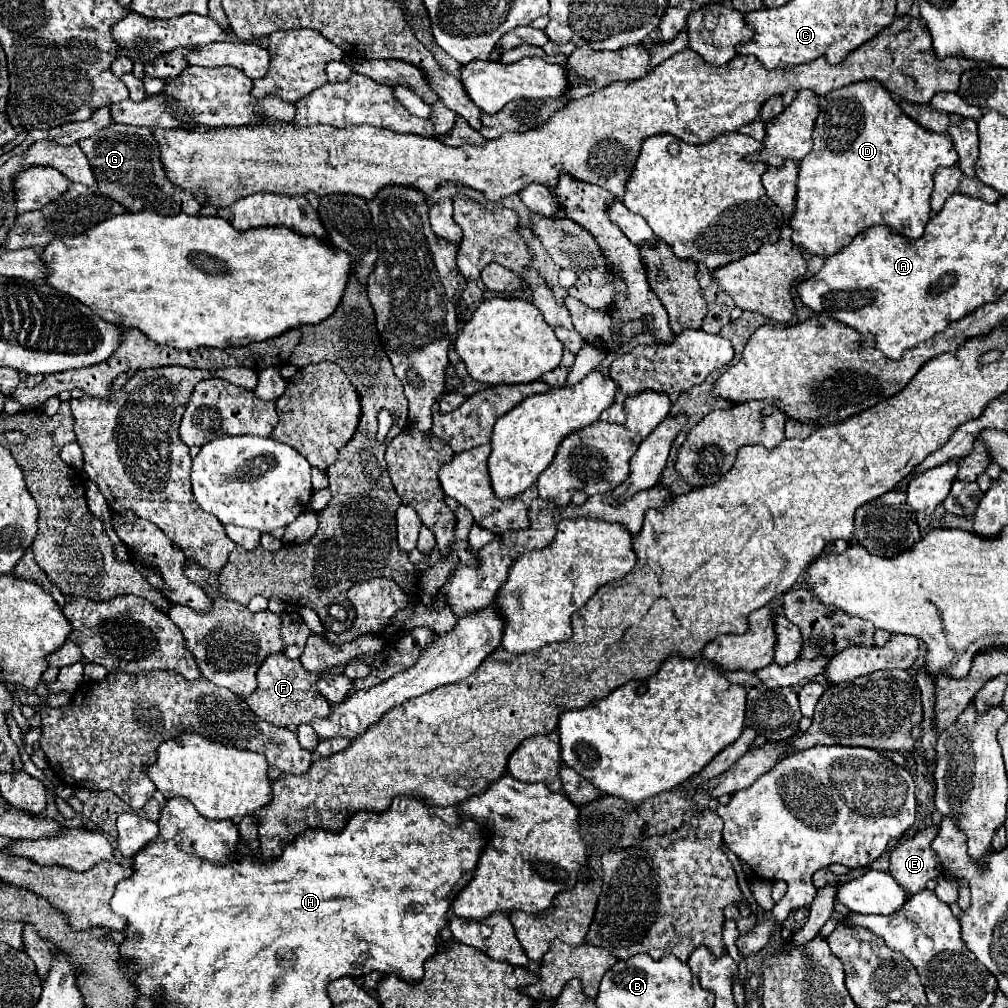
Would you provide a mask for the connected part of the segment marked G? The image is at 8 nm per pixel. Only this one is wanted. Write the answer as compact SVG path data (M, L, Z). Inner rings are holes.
M111 124L95 136L79 140L81 150L85 152L99 192L117 200L131 212L153 210L159 214L199 214L201 204L187 190L181 190L171 180L167 180L167 172L161 166L159 148L155 144L155 134L151 128L137 128L127 124Z

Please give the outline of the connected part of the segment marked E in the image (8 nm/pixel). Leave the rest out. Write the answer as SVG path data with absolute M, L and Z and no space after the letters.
M931 826L917 832L907 842L901 842L889 858L889 874L907 888L907 896L925 890L925 884L941 874L939 860L931 850L931 842L937 836L937 828Z

